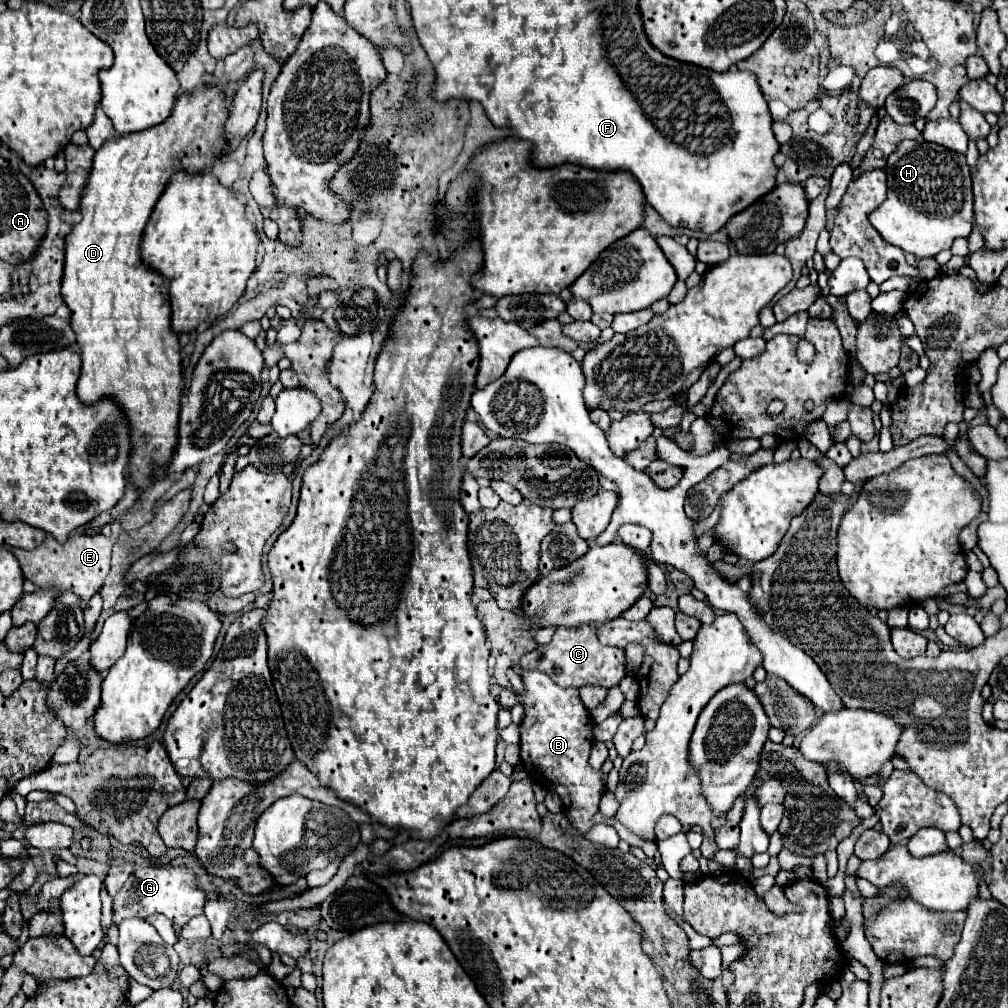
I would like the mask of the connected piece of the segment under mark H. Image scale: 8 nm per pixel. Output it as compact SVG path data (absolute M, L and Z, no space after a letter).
M923 139L901 141L897 149L889 155L887 165L887 199L879 205L877 211L869 215L871 225L879 231L879 235L903 249L903 253L911 253L915 257L935 257L943 249L951 249L957 237L967 237L973 227L973 193L971 193L971 173L965 163L965 155L953 153L937 143L929 143Z

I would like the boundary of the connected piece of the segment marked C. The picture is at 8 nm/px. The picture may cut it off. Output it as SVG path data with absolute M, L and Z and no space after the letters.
M581 625L575 629L557 629L553 639L547 645L539 645L537 649L525 653L519 661L525 671L543 671L561 687L585 687L585 685L601 685L601 687L617 687L619 681L627 675L625 653L617 647L601 645L595 629L591 625Z

